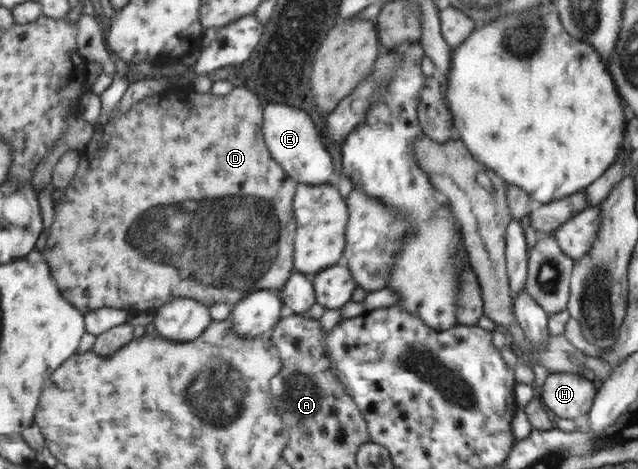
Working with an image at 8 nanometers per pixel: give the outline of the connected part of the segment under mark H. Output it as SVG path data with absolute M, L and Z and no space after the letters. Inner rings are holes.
M549 374L537 397L551 415L560 419L576 418L587 414L597 393L597 383L576 374Z

